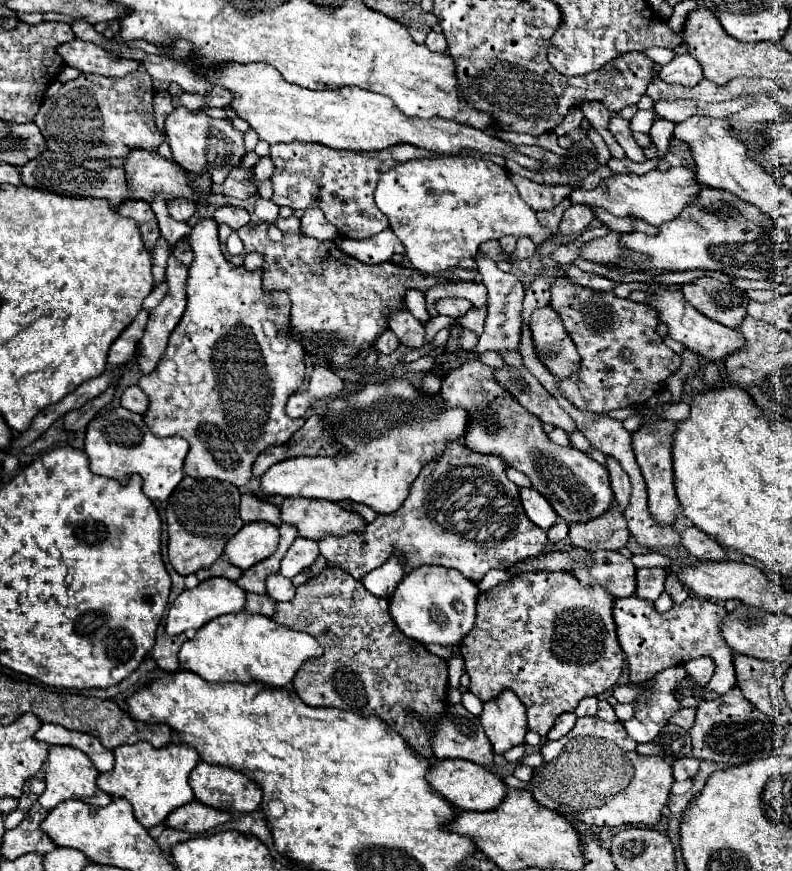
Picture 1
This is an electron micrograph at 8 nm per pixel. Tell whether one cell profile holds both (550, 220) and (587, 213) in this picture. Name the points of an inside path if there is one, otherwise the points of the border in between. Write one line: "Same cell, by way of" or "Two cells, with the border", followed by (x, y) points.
Two cells, with the border (560, 234), (559, 226), (561, 218), (563, 217), (563, 214), (572, 205)

